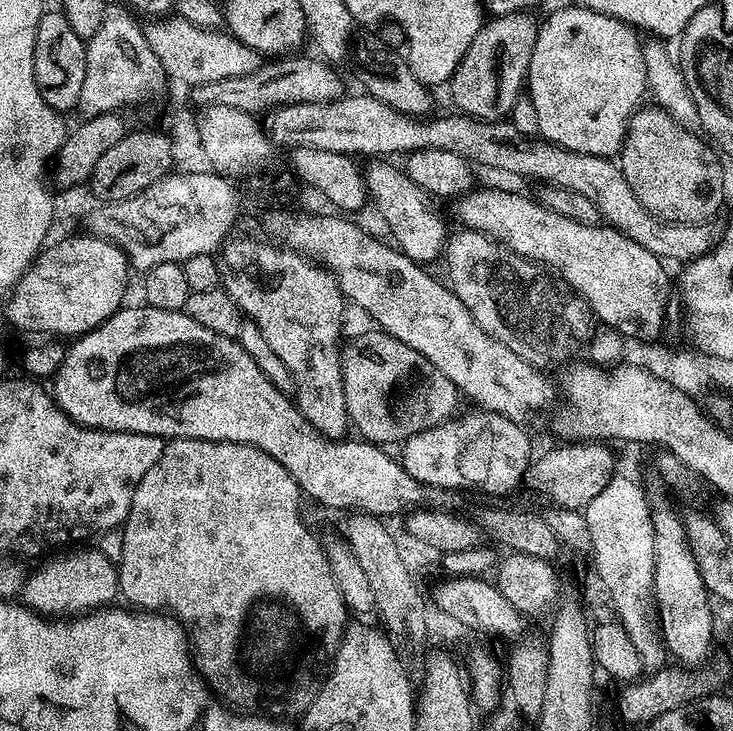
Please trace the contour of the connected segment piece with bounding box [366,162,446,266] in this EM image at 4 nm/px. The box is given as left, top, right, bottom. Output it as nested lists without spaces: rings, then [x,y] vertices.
[[[372,162],[366,168],[366,179],[371,201],[375,204],[382,219],[392,231],[391,239],[395,247],[406,254],[415,264],[431,265],[431,260],[438,261],[445,251],[446,231],[444,220],[435,208],[433,197],[422,191],[403,167],[392,165],[392,162]]]

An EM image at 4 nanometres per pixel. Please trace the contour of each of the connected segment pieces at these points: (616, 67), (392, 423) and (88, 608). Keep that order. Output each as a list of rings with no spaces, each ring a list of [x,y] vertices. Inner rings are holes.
[[[573,6],[573,8],[560,8],[557,12],[549,14],[536,29],[536,41],[534,42],[534,54],[530,58],[528,67],[528,78],[526,81],[526,95],[532,100],[535,113],[538,114],[539,135],[547,140],[549,144],[557,144],[566,150],[574,150],[578,154],[590,154],[591,156],[615,157],[624,146],[624,139],[628,136],[628,126],[632,123],[633,116],[636,115],[641,107],[642,101],[648,92],[646,82],[646,62],[644,61],[644,49],[642,40],[638,35],[637,29],[631,24],[623,24],[618,18],[598,14],[589,8]]]
[[[371,331],[354,337],[349,344],[347,341],[342,348],[342,382],[346,390],[346,410],[351,427],[357,428],[365,441],[392,446],[388,444],[399,445],[414,434],[425,432],[453,419],[457,415],[456,407],[459,406],[460,400],[462,401],[462,394],[454,386],[454,382],[450,382],[450,378],[446,378],[446,374],[442,374],[442,370],[438,370],[438,366],[434,366],[430,358],[418,354],[414,346],[398,342],[398,338],[388,332]]]
[[[76,546],[71,550],[60,550],[44,562],[37,572],[29,571],[24,581],[22,600],[32,612],[45,618],[75,618],[103,610],[115,601],[112,599],[117,599],[120,573],[117,565],[100,552],[99,547]]]

